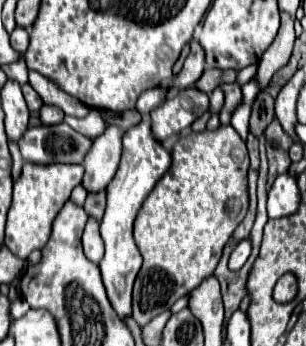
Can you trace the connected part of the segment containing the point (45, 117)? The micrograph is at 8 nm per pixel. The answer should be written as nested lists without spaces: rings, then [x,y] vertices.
[[[44,105],[40,109],[42,125],[56,125],[56,123],[62,123],[62,119],[64,119],[64,111],[54,107],[54,105]]]

